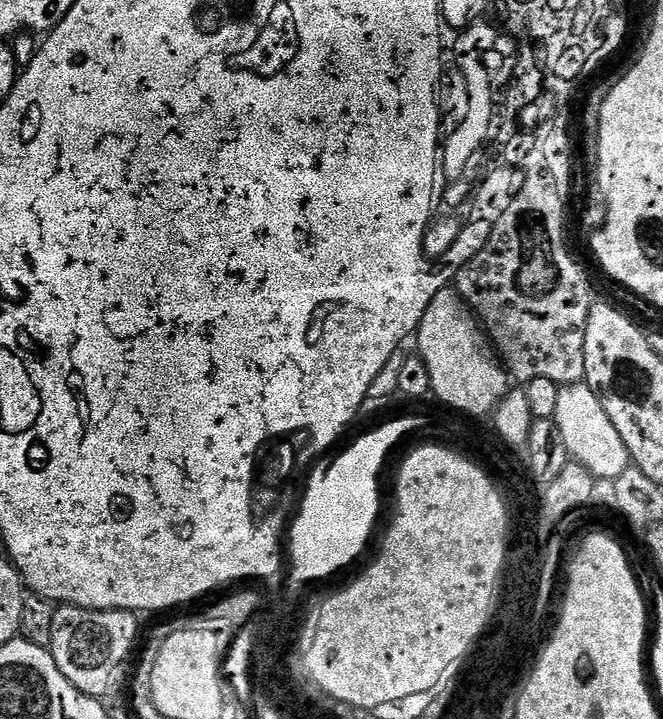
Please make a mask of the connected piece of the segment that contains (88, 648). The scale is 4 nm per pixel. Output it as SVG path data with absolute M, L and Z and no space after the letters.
M65 604L56 608L50 651L58 670L79 692L104 698L112 683L124 672L124 663L132 656L136 635L140 632L137 613L114 610L95 612Z

